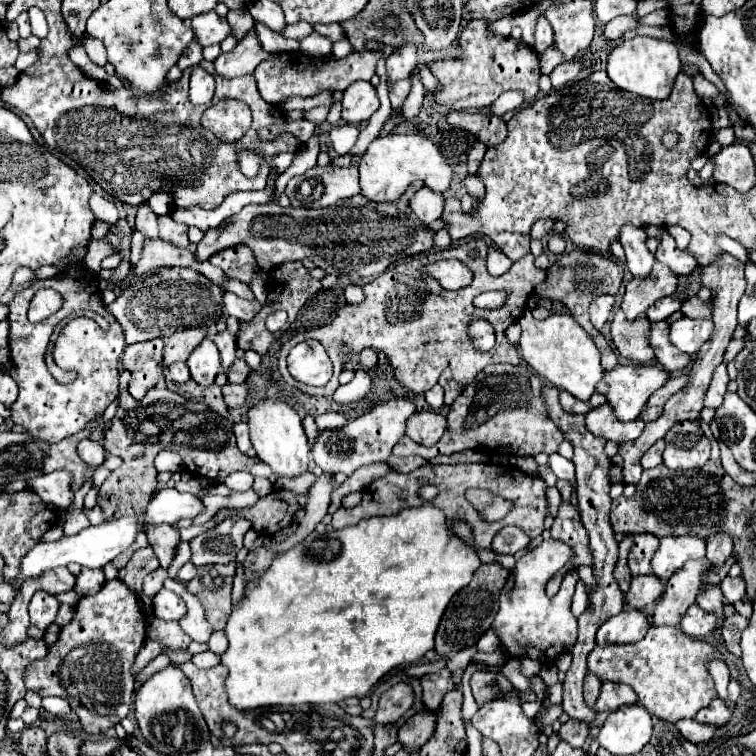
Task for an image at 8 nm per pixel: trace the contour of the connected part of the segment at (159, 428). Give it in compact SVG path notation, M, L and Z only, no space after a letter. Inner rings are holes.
M128 370L120 372L120 404L112 420L112 428L104 438L106 452L122 458L122 466L106 478L98 492L98 506L104 514L104 522L122 516L140 518L140 514L144 514L144 506L148 506L148 498L152 498L158 486L154 458L160 450L192 450L184 454L188 472L212 484L222 484L232 472L238 470L246 470L262 478L268 478L272 474L272 470L260 462L260 458L250 458L238 450L236 438L232 434L234 424L224 416L216 414L202 402L188 400L168 388L158 386L148 390L142 400L134 400L126 388L130 378L132 374L128 374Z

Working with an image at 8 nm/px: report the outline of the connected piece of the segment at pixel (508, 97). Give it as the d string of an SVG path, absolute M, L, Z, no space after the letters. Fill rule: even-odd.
M508 91L501 94L491 105L490 115L502 116L503 114L518 109L524 103L524 96L521 92Z

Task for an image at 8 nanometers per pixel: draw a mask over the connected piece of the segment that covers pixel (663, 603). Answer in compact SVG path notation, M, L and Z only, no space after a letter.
M688 560L666 582L662 598L656 602L652 626L678 626L686 610L696 602L704 574L708 574L706 560Z

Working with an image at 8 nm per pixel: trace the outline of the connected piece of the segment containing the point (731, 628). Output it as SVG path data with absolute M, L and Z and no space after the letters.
M738 612L730 618L724 620L722 624L722 638L724 638L724 644L726 648L734 654L734 656L740 656L740 634L742 630L748 626L748 618L740 616Z

